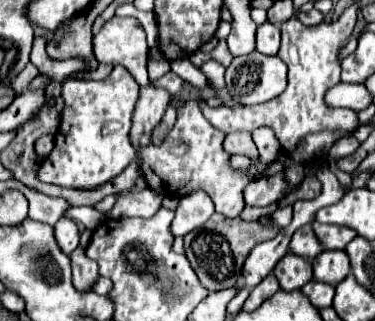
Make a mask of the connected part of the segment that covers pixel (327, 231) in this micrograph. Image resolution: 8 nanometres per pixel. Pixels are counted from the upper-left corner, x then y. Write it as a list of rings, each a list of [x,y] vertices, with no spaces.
[[[315,222],[313,230],[325,248],[339,248],[339,250],[343,250],[357,236],[357,232],[351,228],[329,226],[329,224],[321,224],[321,222]]]

